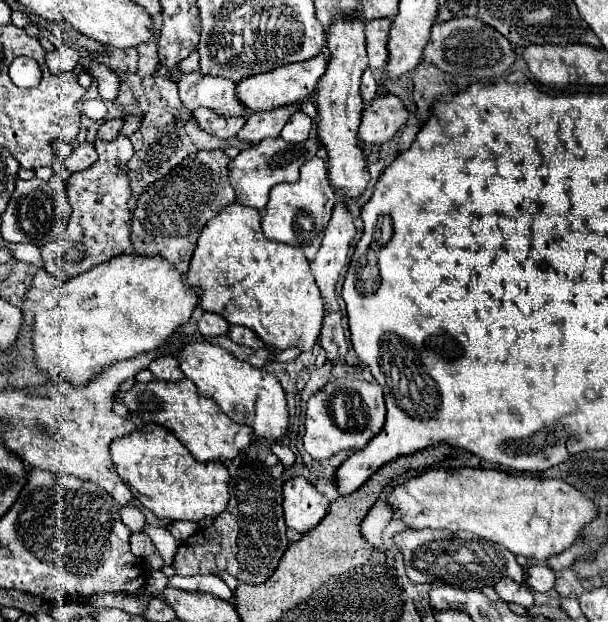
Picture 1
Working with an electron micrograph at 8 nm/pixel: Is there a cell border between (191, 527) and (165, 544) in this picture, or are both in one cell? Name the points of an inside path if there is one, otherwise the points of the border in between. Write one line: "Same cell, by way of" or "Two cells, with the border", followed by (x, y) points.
Two cells, with the border (165, 526), (167, 529), (169, 529), (170, 534), (179, 543)

